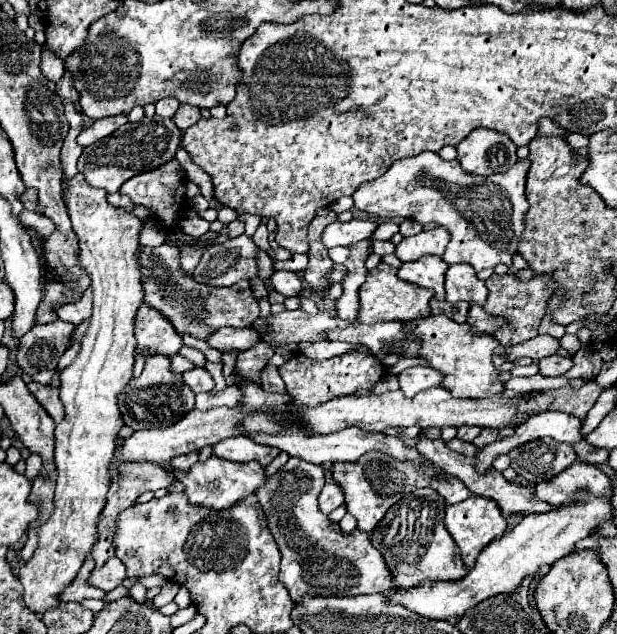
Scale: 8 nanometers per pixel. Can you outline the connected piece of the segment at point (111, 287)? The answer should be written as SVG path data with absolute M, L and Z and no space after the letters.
M75 175L65 183L63 199L73 231L79 237L79 263L91 273L93 313L77 359L61 373L59 391L65 417L55 429L55 511L51 519L37 529L39 545L35 555L17 575L23 585L25 607L39 615L59 607L59 595L71 585L99 539L97 523L111 483L111 479L107 479L107 463L119 441L119 431L125 425L119 411L119 393L133 375L133 351L137 347L133 321L135 311L143 303L141 271L137 265L141 219L111 207L107 203L107 193L91 187L83 175Z

